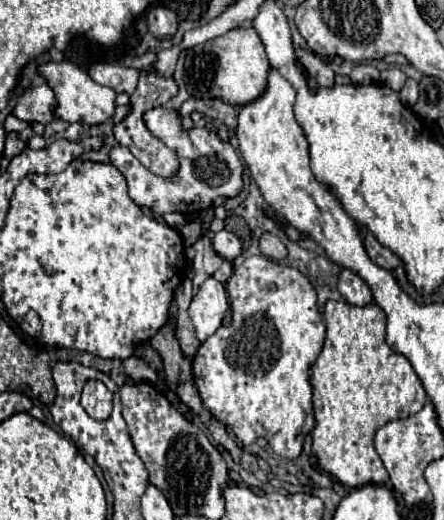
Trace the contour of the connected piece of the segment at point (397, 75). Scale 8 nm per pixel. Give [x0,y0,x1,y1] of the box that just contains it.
[380,67,407,91]

